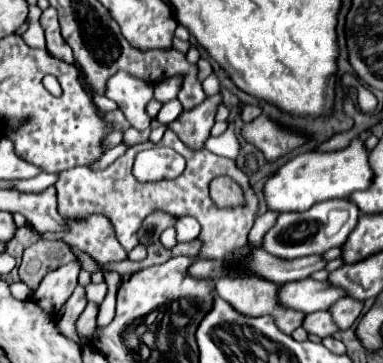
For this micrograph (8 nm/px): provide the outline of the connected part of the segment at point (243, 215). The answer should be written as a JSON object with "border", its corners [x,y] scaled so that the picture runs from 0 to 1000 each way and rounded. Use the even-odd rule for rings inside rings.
{"border":[[[433,358],[423,386],[413,397],[381,391],[381,397],[355,397],[339,402],[329,413],[324,430],[313,430],[303,446],[292,446],[277,468],[245,474],[230,468],[219,457],[172,468],[157,479],[151,501],[146,501],[146,523],[151,523],[151,584],[167,601],[219,601],[230,590],[272,590],[303,639],[308,667],[324,678],[329,694],[339,694],[350,678],[360,678],[360,628],[371,617],[371,606],[407,579],[423,579],[444,595],[501,595],[522,612],[527,634],[517,661],[527,667],[522,678],[522,705],[538,711],[585,711],[611,689],[627,689],[648,672],[642,650],[658,628],[663,595],[668,595],[668,573],[674,573],[674,545],[663,540],[653,507],[648,507],[648,485],[637,479],[637,468],[627,468],[611,441],[601,435],[580,435],[564,430],[543,413],[527,419],[496,419],[496,408],[486,408],[465,375],[449,358]],[[402,402],[444,402],[460,419],[470,419],[486,435],[486,468],[454,490],[454,496],[423,496],[423,501],[366,501],[355,496],[355,485],[345,479],[345,452],[350,452],[350,430],[366,413],[381,408],[402,408]],[[564,485],[606,485],[632,529],[637,529],[637,567],[621,573],[569,573],[554,545],[543,540],[543,507],[564,490]]]}

